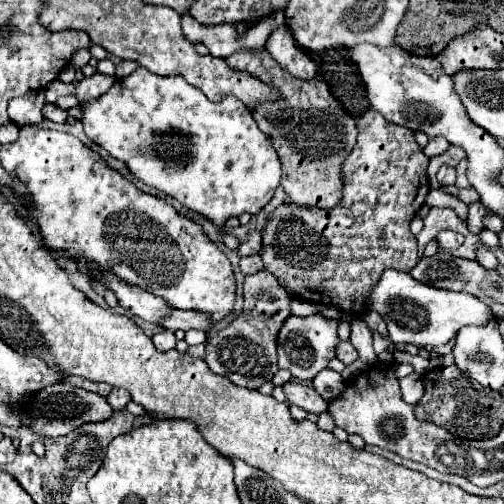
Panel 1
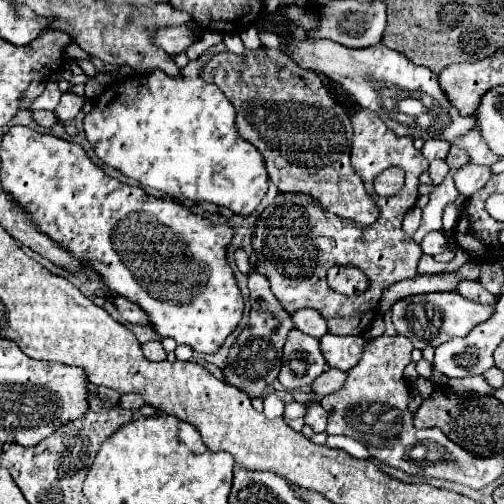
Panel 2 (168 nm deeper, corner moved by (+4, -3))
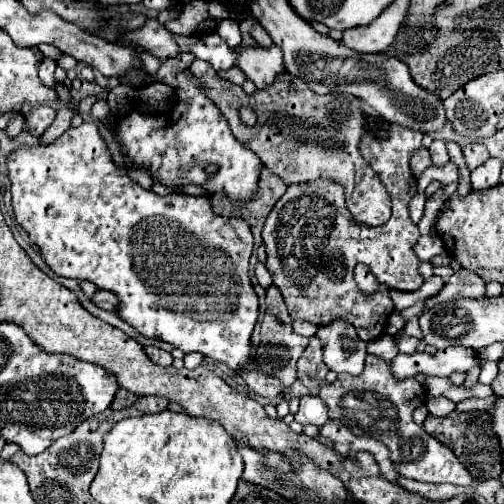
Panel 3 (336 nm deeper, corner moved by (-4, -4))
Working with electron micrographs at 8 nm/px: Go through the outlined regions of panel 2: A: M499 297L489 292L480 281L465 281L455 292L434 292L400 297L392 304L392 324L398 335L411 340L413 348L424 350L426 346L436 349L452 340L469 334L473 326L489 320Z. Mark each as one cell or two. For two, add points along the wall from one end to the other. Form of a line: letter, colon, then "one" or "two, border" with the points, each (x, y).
A: two, border (455, 291), (474, 301), (494, 305)

